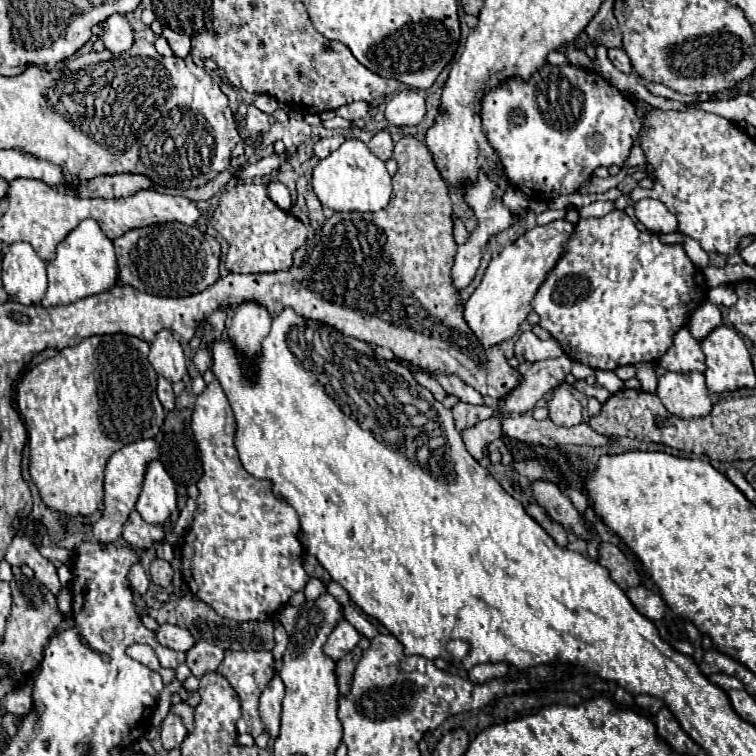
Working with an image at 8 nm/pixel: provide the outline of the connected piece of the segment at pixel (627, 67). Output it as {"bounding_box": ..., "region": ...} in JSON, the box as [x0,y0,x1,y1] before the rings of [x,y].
{"bounding_box":[609,49,633,73],"region":[[[609,49],[609,61],[623,73],[631,73],[633,67],[631,67],[631,61],[627,57],[627,53],[623,49]]]}

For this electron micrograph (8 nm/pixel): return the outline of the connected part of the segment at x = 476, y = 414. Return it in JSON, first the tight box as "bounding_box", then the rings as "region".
{"bounding_box":[451,401,481,431],"region":[[[459,401],[451,411],[453,411],[453,417],[455,417],[457,431],[463,431],[463,429],[481,421],[481,407],[475,407],[475,405]]]}

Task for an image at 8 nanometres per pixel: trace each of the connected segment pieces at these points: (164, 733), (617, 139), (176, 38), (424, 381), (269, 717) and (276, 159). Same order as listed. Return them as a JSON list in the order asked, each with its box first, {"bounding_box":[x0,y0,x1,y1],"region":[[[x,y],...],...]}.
[{"bounding_box":[161,713,187,751],"region":[[[169,713],[163,719],[163,723],[161,723],[161,743],[163,743],[163,749],[171,751],[171,749],[179,747],[183,743],[185,735],[187,735],[187,729],[183,727],[181,717]]]},{"bounding_box":[481,65,641,203],"region":[[[545,65],[529,81],[509,79],[507,83],[491,89],[483,97],[481,117],[487,139],[499,153],[509,181],[533,201],[545,203],[559,195],[575,193],[597,167],[623,167],[641,131],[641,119],[629,99],[593,71],[583,71],[573,65]]]},{"bounding_box":[163,27,191,57],"region":[[[165,27],[165,29],[163,29],[163,37],[167,39],[169,47],[173,49],[173,53],[175,53],[177,57],[187,57],[187,55],[189,55],[191,43],[189,43],[189,37],[187,37],[185,33],[177,33],[177,31]]]},{"bounding_box":[413,369,447,401],"region":[[[417,369],[415,373],[413,373],[413,377],[415,377],[415,381],[419,383],[419,385],[423,385],[423,387],[427,387],[433,395],[435,395],[435,399],[437,401],[441,401],[447,393],[445,393],[445,389],[427,373],[427,371],[423,371],[423,369]]]},{"bounding_box":[259,675,285,739],"region":[[[275,675],[267,689],[261,693],[261,701],[259,701],[259,713],[261,719],[265,723],[265,731],[269,733],[271,739],[277,739],[279,735],[279,717],[281,717],[281,701],[285,695],[285,685],[279,679],[279,675]]]},{"bounding_box":[235,153,287,179],"region":[[[283,153],[283,155],[273,155],[273,157],[265,157],[265,159],[261,159],[261,161],[253,163],[253,165],[247,165],[247,167],[241,169],[241,171],[235,171],[235,175],[243,177],[243,179],[261,177],[261,175],[271,173],[273,169],[279,169],[279,167],[285,163],[285,159],[287,159],[287,153]]]}]

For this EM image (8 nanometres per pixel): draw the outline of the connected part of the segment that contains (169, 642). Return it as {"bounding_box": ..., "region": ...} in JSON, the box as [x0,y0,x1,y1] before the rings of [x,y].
{"bounding_box":[155,623,195,653],"region":[[[169,623],[159,625],[159,629],[155,631],[155,639],[165,647],[175,649],[175,651],[183,651],[183,653],[195,645],[195,639],[191,637],[189,631],[175,627],[175,625],[169,625]]]}

